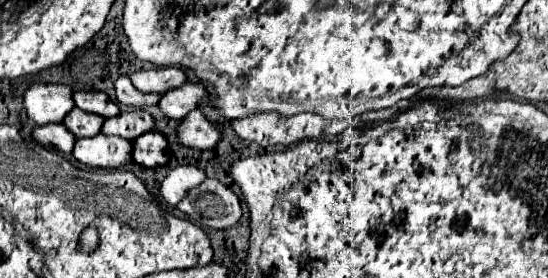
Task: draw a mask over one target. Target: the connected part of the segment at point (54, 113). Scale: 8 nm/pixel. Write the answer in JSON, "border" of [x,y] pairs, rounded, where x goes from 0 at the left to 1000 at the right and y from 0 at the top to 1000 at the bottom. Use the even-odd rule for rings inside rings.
{"border":[[[60,299],[42,335],[42,378],[49,421],[64,450],[86,450],[86,442],[111,442],[137,371],[126,306]]]}

